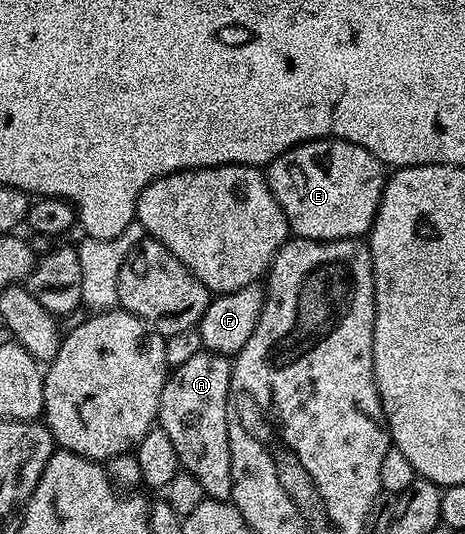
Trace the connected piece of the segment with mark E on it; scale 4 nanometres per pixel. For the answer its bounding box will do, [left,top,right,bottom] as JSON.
[266,139,386,241]

